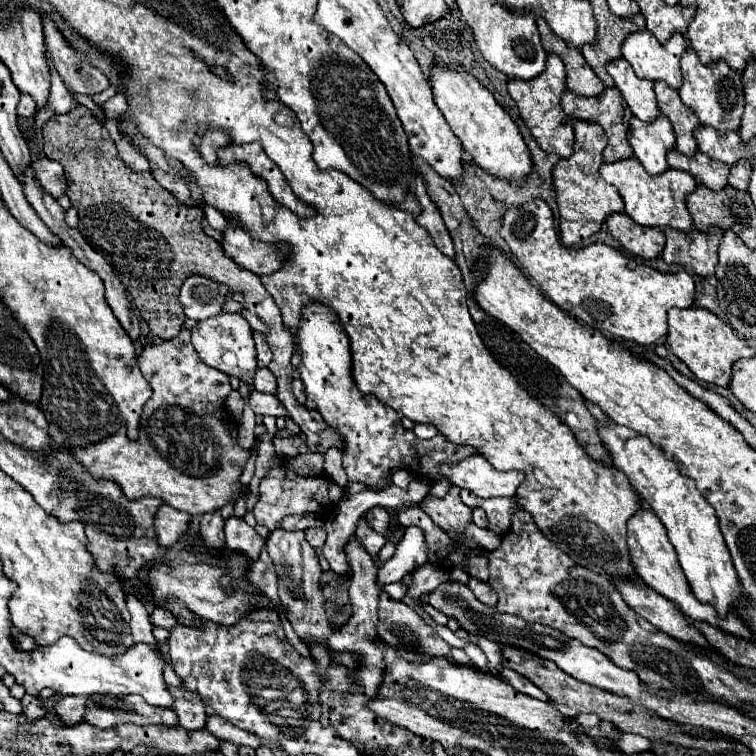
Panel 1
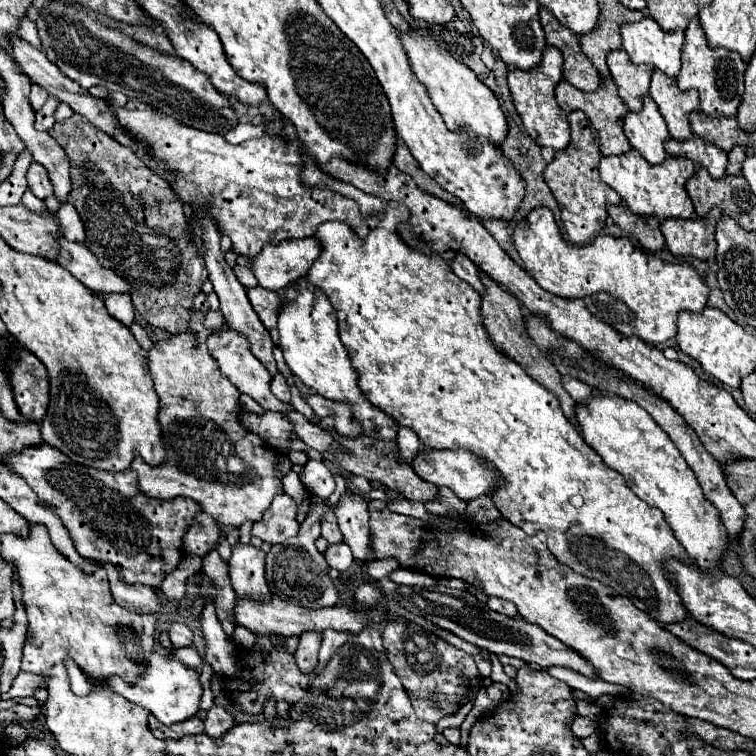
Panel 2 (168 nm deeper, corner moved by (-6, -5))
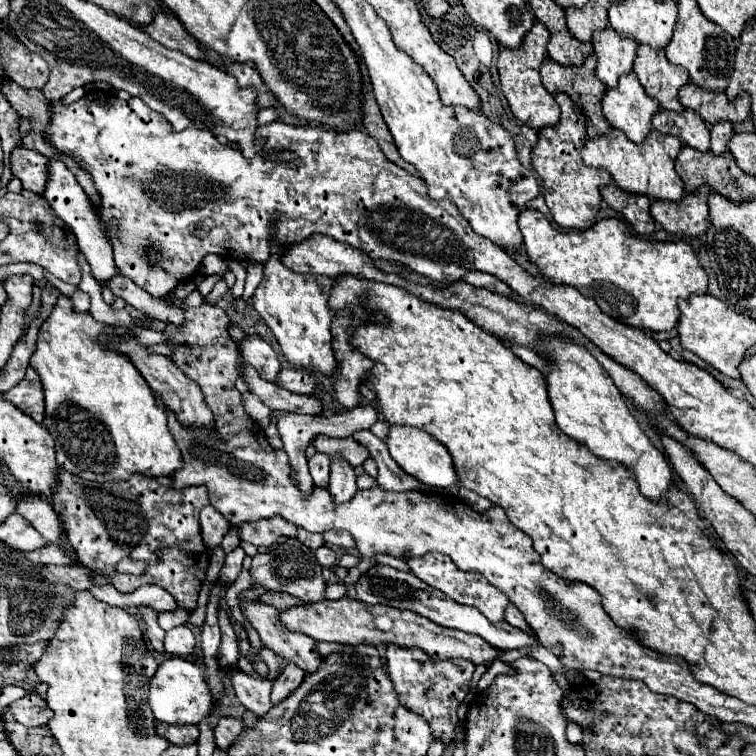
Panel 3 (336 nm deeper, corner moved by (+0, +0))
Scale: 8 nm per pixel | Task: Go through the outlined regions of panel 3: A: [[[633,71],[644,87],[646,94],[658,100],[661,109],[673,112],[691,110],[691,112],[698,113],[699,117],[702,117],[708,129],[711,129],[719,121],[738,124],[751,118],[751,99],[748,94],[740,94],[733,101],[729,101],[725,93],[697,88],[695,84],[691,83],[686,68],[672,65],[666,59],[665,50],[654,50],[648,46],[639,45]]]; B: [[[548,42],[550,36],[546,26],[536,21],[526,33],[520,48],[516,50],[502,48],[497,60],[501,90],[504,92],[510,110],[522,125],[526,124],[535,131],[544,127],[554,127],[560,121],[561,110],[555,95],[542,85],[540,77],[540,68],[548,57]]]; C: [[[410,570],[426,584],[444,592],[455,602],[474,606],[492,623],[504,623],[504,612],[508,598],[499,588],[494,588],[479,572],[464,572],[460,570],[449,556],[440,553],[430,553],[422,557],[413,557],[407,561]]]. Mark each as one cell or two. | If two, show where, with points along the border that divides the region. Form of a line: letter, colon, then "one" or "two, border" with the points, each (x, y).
A: two, border (690, 83), (686, 83), (677, 92), (677, 99), (685, 108)
B: one
C: one

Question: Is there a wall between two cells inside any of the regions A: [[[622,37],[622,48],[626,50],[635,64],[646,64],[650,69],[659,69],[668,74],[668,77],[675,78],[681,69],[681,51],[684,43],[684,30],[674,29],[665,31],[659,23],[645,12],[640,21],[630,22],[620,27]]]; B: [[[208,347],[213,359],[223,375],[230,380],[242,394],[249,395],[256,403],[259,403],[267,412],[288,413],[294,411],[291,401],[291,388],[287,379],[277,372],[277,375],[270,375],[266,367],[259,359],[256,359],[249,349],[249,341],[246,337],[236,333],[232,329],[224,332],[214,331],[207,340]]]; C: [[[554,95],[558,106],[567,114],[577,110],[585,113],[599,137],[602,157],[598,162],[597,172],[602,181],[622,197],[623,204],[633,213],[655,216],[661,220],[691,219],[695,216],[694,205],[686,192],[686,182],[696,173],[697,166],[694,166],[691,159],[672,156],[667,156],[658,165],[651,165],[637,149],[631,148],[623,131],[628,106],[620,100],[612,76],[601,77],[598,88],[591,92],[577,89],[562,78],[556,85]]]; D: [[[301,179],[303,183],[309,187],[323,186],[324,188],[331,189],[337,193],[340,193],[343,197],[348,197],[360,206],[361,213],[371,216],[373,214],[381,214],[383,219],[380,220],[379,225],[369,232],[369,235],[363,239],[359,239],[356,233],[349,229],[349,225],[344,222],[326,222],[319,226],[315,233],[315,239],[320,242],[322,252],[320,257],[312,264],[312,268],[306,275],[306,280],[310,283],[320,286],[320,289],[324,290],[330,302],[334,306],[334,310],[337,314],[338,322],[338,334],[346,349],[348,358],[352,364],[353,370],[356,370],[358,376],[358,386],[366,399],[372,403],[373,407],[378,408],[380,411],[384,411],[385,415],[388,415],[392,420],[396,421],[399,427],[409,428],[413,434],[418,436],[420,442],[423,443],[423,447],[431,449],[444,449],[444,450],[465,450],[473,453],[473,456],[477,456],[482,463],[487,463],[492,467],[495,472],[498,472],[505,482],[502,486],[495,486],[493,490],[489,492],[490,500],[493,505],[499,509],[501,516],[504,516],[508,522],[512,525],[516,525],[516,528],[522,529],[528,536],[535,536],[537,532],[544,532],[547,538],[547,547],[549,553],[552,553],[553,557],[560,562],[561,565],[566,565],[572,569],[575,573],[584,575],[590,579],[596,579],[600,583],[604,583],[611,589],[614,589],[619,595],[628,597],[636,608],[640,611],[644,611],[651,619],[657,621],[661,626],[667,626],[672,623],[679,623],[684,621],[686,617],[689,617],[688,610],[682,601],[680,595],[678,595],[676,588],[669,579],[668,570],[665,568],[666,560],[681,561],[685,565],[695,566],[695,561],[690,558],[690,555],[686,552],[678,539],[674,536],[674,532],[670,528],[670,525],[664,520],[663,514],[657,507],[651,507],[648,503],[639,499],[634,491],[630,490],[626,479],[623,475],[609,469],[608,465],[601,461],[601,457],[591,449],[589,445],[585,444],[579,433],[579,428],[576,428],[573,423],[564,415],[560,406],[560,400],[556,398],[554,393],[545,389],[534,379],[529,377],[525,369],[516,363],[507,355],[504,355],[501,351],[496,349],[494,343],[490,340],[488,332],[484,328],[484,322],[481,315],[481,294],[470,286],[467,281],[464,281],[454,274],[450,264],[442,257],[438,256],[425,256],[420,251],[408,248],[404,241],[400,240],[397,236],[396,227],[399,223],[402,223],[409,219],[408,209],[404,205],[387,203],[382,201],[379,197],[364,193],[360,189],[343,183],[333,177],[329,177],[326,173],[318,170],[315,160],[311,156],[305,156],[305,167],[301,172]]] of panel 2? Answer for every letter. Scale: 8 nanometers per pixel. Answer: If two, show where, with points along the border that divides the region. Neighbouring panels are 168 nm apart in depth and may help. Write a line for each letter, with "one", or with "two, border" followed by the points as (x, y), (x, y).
A: one
B: two, border (273, 376), (270, 381), (271, 392), (288, 403)
C: two, border (631, 148), (617, 154), (602, 156)
D: one

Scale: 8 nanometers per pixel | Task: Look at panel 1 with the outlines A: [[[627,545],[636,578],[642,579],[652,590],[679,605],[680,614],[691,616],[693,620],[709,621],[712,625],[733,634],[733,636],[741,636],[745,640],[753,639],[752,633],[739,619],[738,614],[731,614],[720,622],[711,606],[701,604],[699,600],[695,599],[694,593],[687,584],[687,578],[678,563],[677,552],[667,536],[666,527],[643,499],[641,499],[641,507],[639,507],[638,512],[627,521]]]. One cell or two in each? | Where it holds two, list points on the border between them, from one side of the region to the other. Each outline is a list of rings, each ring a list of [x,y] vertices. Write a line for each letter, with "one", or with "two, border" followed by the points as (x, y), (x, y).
A: one

